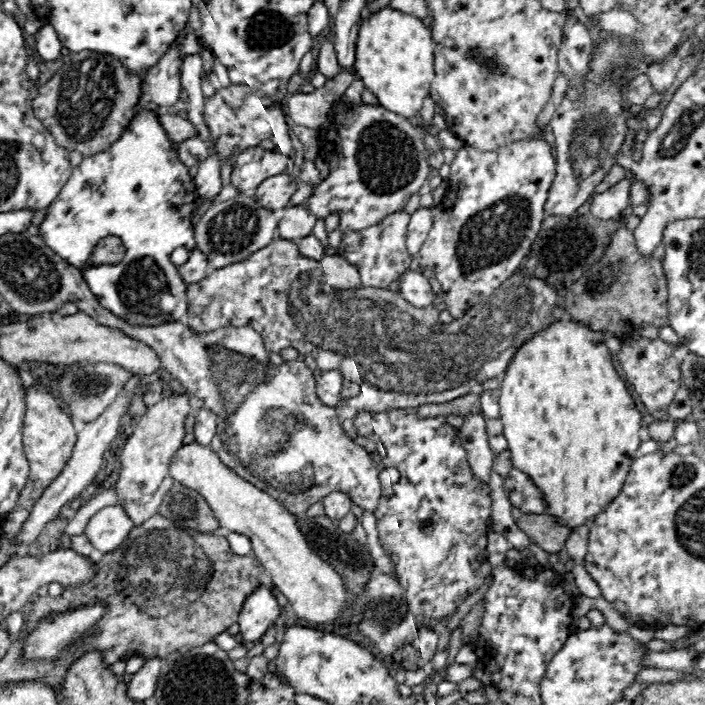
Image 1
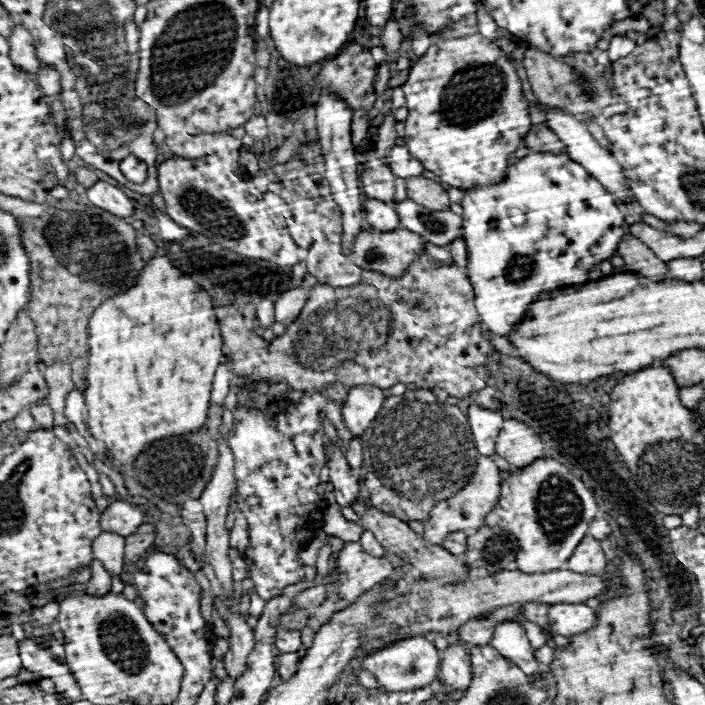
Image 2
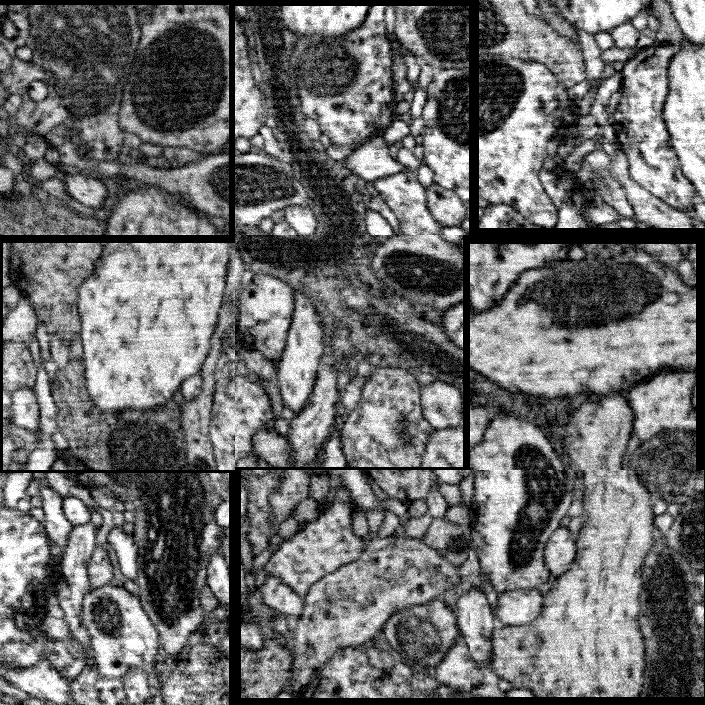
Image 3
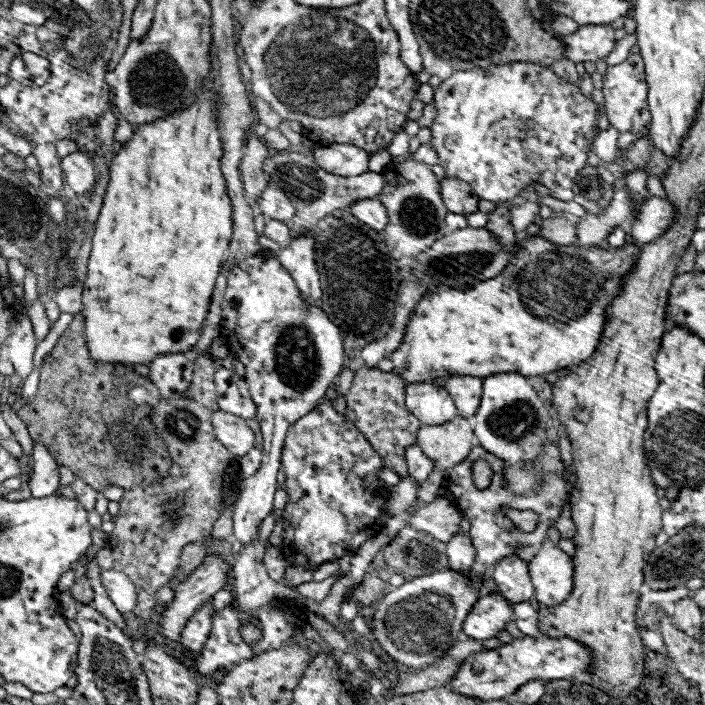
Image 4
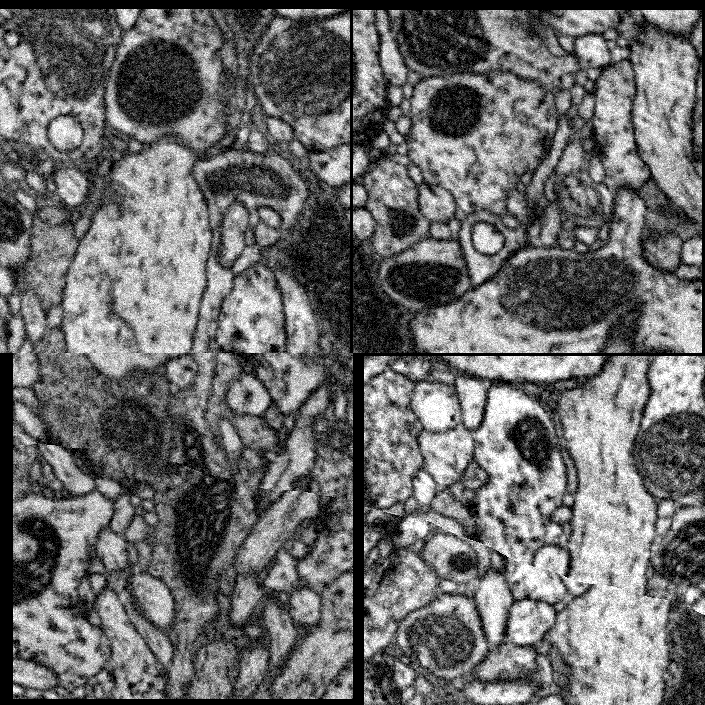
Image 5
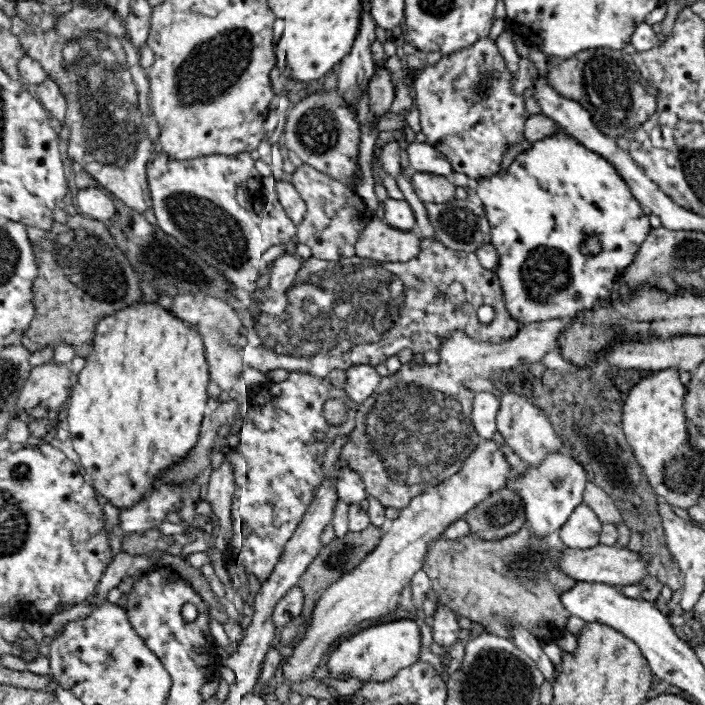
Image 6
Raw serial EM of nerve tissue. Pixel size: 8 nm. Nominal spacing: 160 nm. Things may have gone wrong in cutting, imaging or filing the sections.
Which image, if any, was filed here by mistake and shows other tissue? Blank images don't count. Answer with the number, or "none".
none

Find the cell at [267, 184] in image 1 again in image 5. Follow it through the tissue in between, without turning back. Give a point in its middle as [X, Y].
[436, 203]

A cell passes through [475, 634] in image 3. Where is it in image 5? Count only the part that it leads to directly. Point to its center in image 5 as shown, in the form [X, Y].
[493, 597]

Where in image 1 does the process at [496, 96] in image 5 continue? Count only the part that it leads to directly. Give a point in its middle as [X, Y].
[238, 117]

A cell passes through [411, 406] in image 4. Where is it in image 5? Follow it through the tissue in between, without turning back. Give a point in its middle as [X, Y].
[436, 406]

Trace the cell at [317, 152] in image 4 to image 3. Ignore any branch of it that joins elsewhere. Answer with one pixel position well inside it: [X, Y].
[370, 162]

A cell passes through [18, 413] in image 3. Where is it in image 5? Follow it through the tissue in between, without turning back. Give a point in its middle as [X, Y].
[24, 370]

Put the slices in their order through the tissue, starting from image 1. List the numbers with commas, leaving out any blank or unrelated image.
1, 6, 2, 3, 5, 4

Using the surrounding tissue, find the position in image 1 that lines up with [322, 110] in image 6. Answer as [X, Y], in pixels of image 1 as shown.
[388, 139]

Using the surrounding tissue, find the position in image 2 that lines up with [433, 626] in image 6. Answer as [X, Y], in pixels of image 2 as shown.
[443, 651]

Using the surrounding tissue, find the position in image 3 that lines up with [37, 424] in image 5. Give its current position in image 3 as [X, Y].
[41, 441]

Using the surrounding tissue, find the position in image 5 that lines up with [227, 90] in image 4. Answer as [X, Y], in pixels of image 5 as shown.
[211, 95]

